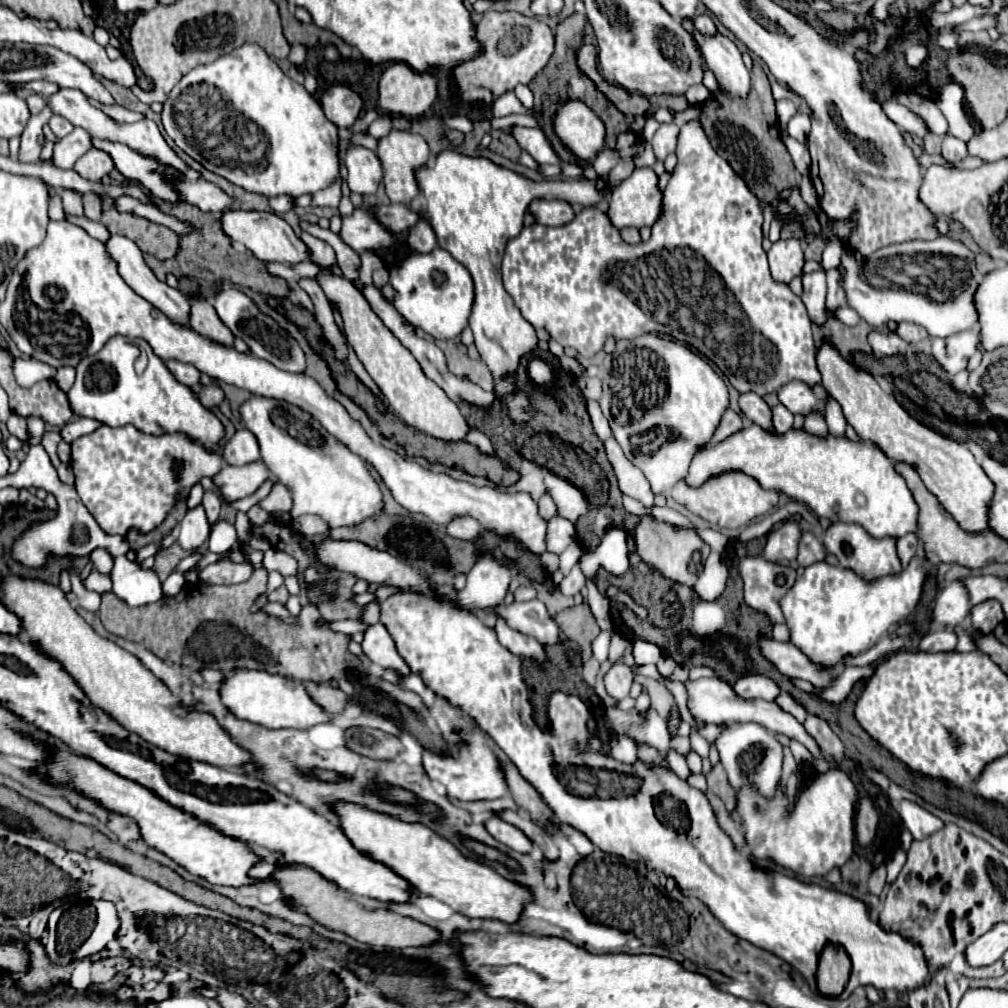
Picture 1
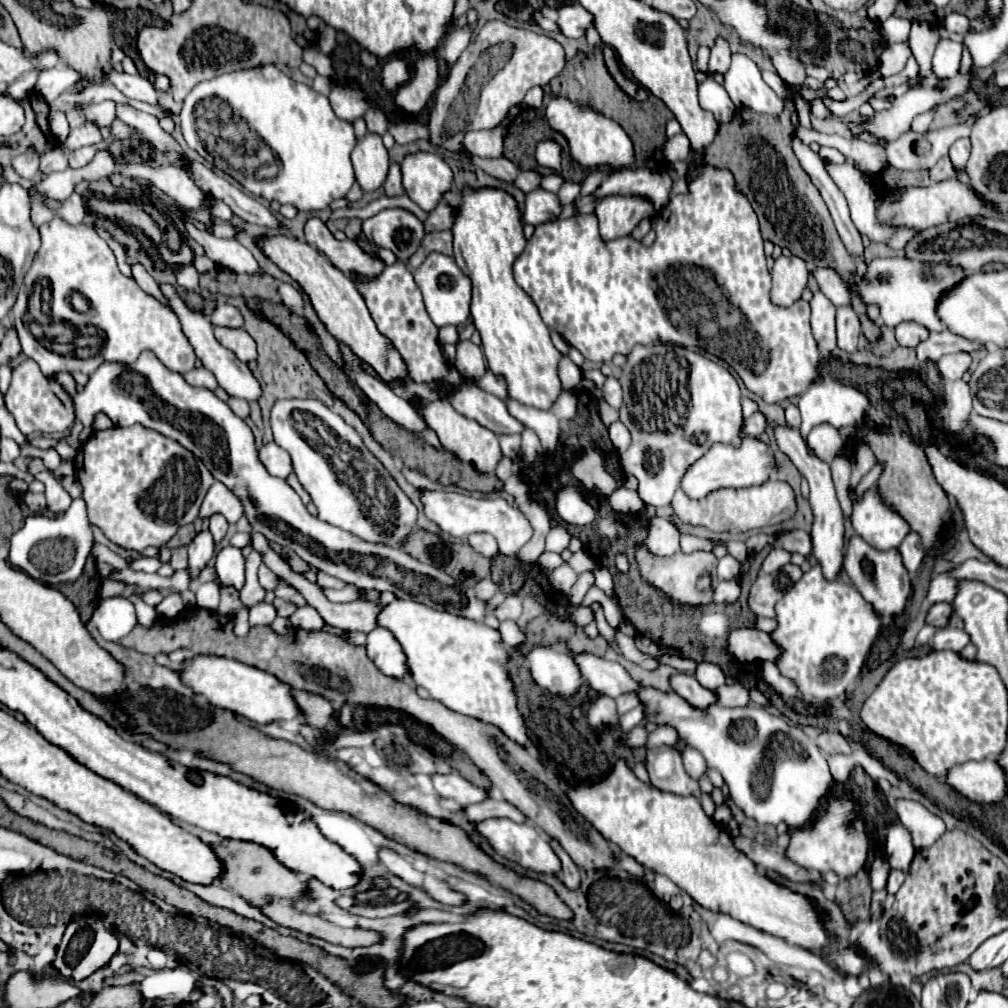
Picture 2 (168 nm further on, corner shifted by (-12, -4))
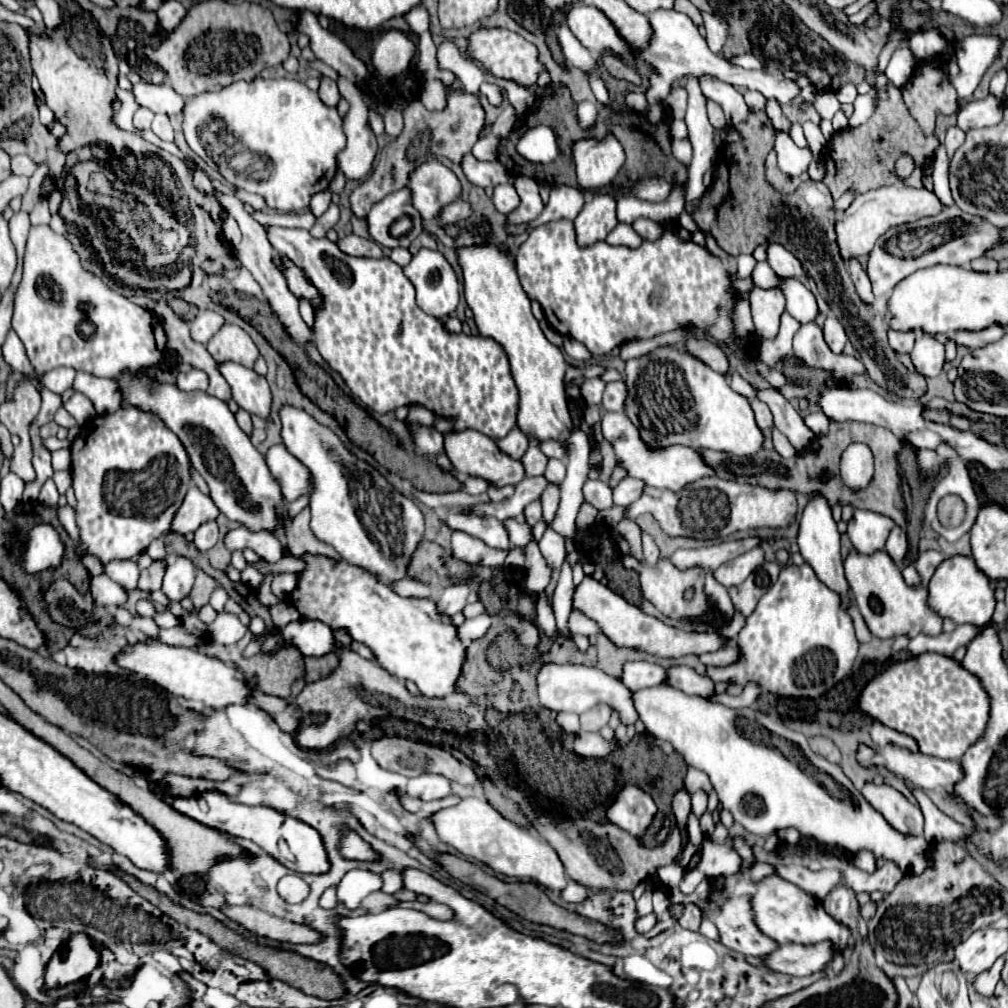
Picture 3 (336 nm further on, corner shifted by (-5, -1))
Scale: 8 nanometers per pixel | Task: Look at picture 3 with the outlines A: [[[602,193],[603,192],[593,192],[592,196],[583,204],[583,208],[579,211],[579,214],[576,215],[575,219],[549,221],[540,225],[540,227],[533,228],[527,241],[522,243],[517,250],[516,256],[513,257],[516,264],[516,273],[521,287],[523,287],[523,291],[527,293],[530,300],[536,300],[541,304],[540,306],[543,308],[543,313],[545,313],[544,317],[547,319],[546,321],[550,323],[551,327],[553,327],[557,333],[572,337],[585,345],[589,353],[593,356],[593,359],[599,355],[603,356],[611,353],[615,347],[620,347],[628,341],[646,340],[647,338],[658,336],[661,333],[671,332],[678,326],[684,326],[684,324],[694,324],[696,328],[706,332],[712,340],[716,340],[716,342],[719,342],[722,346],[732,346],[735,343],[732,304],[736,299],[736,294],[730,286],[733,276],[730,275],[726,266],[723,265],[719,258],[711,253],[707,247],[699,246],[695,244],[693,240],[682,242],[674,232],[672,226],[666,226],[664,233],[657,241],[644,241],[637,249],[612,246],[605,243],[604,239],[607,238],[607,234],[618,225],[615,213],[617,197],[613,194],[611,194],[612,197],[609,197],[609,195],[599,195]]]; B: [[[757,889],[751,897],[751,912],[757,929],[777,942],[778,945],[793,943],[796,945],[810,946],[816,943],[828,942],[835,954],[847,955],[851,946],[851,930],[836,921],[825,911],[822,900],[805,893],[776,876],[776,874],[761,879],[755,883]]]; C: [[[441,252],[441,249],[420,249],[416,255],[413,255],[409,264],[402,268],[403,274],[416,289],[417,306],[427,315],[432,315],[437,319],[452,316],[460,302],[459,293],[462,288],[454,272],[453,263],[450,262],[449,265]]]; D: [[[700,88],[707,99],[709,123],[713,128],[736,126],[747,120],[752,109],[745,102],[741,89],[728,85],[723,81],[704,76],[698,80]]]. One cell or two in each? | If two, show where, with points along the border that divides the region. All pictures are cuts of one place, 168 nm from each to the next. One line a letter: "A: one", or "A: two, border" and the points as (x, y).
A: two, border (572, 220), (575, 241), (579, 246), (588, 246), (603, 240)
B: one
C: one
D: two, border (707, 100), (710, 98), (720, 107), (727, 124)

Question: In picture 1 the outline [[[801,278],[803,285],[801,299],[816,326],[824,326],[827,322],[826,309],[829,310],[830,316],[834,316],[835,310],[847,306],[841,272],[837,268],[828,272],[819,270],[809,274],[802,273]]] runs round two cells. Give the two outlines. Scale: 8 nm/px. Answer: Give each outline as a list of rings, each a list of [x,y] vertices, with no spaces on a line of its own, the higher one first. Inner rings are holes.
[[[837,268],[825,272],[827,278],[827,298],[825,300],[826,309],[830,316],[834,316],[835,310],[847,306],[846,297],[842,287],[841,272]]]
[[[819,270],[801,275],[803,294],[802,302],[808,311],[811,321],[816,326],[827,322],[825,300],[827,298],[827,278],[825,271]]]

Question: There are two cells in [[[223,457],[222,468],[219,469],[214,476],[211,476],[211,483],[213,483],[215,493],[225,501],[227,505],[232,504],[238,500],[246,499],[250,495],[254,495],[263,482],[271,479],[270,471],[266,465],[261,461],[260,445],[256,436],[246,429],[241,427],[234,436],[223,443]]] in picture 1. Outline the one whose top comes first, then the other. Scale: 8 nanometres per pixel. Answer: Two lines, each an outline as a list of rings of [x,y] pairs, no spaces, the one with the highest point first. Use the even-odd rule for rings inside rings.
[[[245,426],[241,427],[230,440],[223,443],[221,456],[225,463],[237,467],[261,461],[258,439]]]
[[[262,461],[240,467],[224,462],[222,468],[211,476],[211,483],[215,493],[229,505],[254,495],[263,482],[269,479],[270,471]]]

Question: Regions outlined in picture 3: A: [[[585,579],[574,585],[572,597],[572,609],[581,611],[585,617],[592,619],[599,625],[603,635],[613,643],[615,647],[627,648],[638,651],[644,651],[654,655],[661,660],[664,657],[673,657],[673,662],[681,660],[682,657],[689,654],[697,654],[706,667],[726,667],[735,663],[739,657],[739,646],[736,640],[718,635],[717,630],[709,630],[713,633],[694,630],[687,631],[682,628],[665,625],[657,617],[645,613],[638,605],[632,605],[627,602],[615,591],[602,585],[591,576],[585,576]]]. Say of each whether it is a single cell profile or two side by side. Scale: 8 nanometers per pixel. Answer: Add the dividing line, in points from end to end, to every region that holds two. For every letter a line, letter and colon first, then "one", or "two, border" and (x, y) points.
A: two, border (726, 638), (719, 648), (703, 652), (699, 655)

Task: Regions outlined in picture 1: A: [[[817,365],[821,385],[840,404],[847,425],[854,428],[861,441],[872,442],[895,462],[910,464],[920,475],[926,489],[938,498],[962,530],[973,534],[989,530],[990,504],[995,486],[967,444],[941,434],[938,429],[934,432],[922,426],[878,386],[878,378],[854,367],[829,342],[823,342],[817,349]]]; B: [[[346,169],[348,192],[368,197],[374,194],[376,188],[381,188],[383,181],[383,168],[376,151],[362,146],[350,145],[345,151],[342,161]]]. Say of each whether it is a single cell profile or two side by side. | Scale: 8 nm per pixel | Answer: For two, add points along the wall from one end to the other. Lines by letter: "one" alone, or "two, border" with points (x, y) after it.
A: one
B: one

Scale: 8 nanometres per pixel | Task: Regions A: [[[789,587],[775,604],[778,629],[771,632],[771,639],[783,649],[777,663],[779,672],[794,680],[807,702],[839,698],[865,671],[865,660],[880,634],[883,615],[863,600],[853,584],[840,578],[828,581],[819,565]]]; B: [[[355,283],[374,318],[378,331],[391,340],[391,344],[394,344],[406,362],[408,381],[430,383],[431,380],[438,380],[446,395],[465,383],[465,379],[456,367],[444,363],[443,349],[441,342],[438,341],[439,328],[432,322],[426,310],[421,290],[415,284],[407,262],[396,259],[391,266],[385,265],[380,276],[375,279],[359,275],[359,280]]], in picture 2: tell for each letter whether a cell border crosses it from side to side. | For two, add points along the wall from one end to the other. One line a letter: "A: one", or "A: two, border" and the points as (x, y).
A: one
B: one

